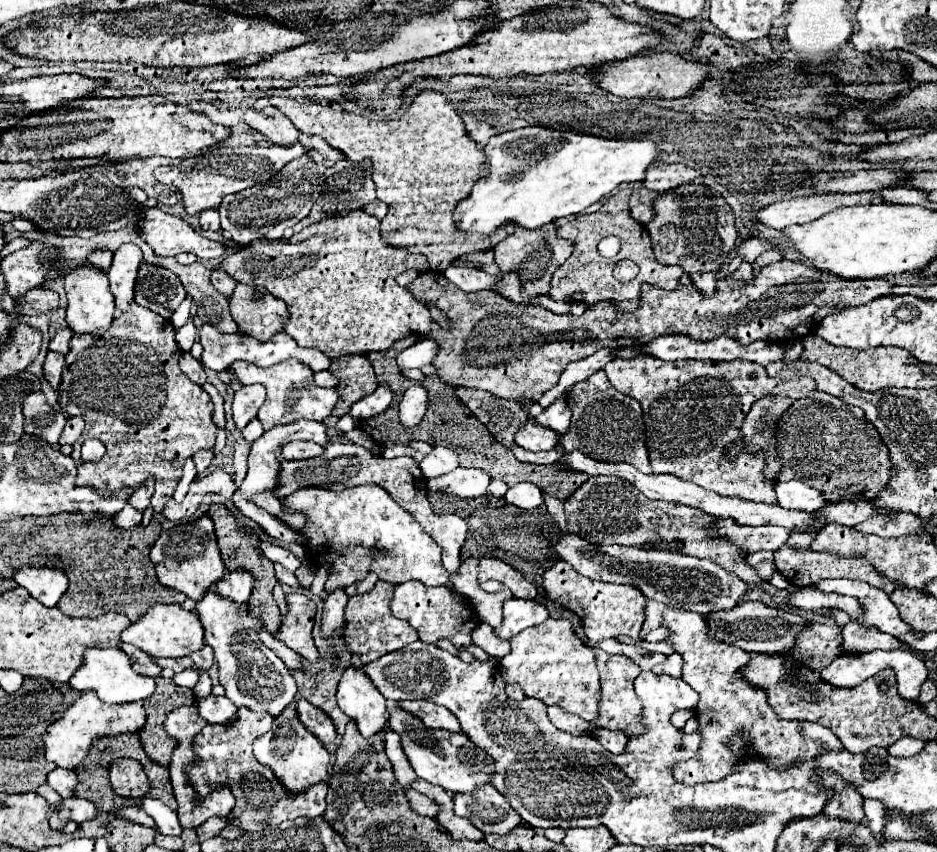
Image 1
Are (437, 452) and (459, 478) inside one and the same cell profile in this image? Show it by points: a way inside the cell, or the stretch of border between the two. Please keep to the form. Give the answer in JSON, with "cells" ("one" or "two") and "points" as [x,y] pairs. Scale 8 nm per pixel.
{"cells":"two","points":[[427,480],[438,478],[445,474],[450,474],[452,471],[454,471],[454,469],[457,469],[459,466]]}

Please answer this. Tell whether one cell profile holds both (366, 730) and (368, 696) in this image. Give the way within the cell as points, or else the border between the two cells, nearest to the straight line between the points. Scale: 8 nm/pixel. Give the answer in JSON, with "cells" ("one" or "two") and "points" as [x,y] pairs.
{"cells":"one","points":[[368,710]]}

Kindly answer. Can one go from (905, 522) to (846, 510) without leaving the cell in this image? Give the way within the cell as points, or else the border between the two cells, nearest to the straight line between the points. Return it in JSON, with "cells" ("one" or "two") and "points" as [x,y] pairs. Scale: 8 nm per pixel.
{"cells":"two","points":[[853,528],[853,526],[861,524],[861,522],[865,521],[867,518],[876,515],[879,510]]}

